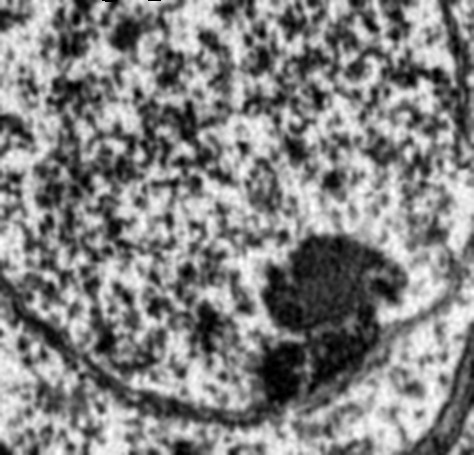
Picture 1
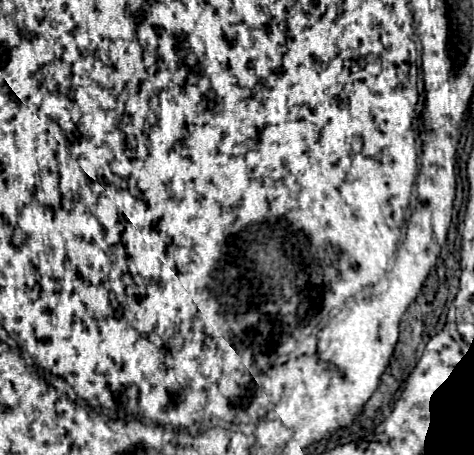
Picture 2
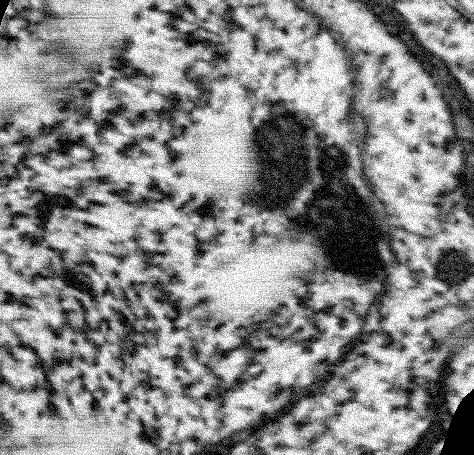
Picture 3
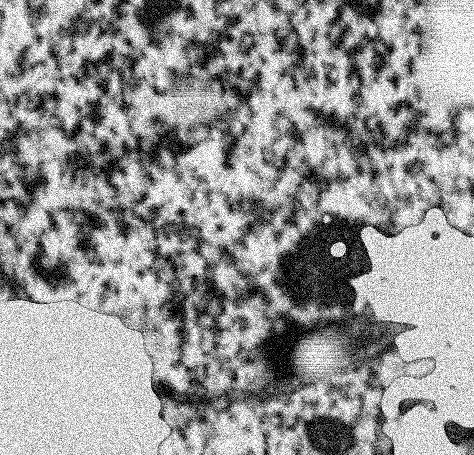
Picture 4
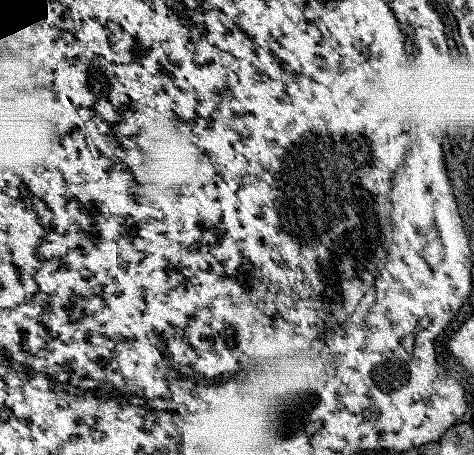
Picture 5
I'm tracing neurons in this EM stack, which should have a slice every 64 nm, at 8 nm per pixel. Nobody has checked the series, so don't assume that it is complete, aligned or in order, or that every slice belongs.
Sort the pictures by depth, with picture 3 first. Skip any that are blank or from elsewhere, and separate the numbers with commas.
3, 4, 1, 5, 2

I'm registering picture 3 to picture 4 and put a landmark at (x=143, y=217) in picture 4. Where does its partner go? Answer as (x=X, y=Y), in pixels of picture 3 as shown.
(x=141, y=316)

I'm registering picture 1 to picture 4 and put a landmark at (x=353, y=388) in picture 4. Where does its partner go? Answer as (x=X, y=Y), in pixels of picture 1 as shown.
(x=322, y=429)

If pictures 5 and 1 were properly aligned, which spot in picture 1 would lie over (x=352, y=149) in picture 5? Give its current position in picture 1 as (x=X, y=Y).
(x=381, y=273)

